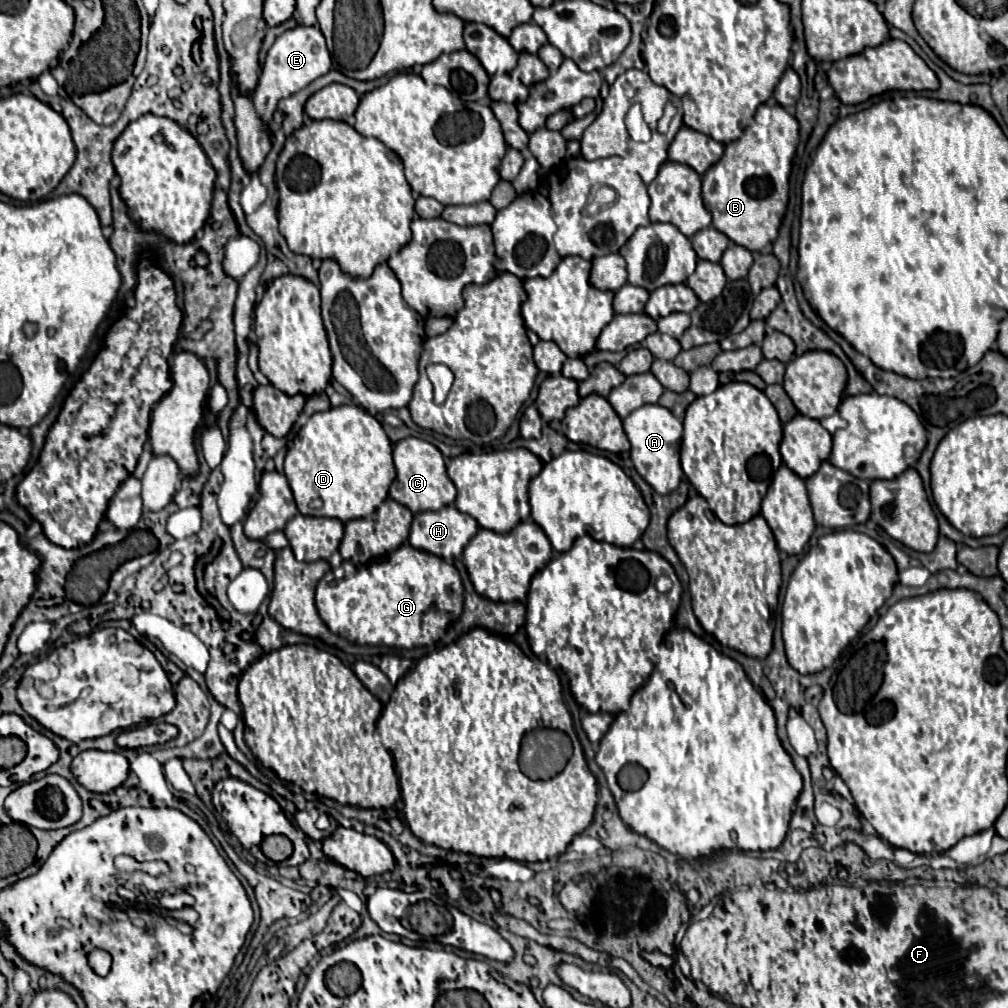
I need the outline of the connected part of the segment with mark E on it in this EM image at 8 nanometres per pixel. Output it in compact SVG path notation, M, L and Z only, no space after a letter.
M295 26L291 30L285 30L275 44L267 50L267 58L263 64L263 74L259 78L259 88L255 88L255 108L261 118L267 122L273 116L273 110L281 98L287 98L295 94L297 90L311 84L315 78L327 74L331 70L331 54L325 44L323 32L319 32L319 26Z

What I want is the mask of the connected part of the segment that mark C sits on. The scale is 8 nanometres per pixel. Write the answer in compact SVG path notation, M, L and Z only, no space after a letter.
M403 438L393 446L393 460L397 468L397 480L389 488L389 496L411 512L439 510L455 502L455 484L447 476L443 454L421 438Z

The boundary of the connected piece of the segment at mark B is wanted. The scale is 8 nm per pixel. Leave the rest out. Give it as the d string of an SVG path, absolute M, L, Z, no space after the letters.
M761 104L743 136L725 144L723 158L703 174L703 200L713 214L713 228L751 252L777 238L789 200L789 174L797 142L799 122L795 116L781 104Z

